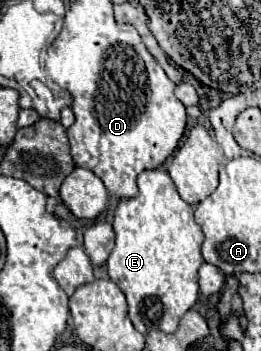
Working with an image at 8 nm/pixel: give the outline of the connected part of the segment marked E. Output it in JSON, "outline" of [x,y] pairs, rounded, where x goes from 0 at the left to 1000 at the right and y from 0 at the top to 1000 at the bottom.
{"outline":[[[552,484],[529,496],[529,536],[536,553],[521,564],[475,564],[444,587],[444,695],[406,741],[406,764],[421,798],[490,855],[490,889],[513,934],[544,952],[567,946],[536,895],[544,855],[605,849],[628,872],[605,940],[659,952],[682,934],[690,906],[759,855],[759,764],[782,746],[766,724],[782,667],[743,632],[736,587],[690,564],[636,484]]]}

